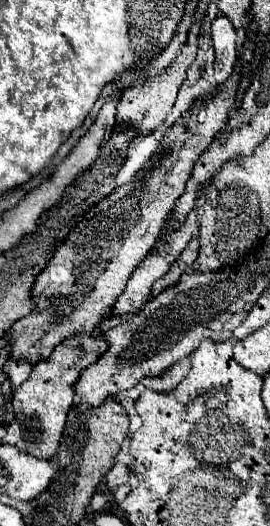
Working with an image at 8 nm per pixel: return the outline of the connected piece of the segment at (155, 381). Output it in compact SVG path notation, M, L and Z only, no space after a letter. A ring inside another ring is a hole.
M185 357L183 361L175 363L165 375L161 375L161 377L151 377L151 379L143 379L141 383L143 383L147 389L151 389L151 391L169 393L169 391L173 391L173 389L187 377L189 369L191 369L191 359Z

